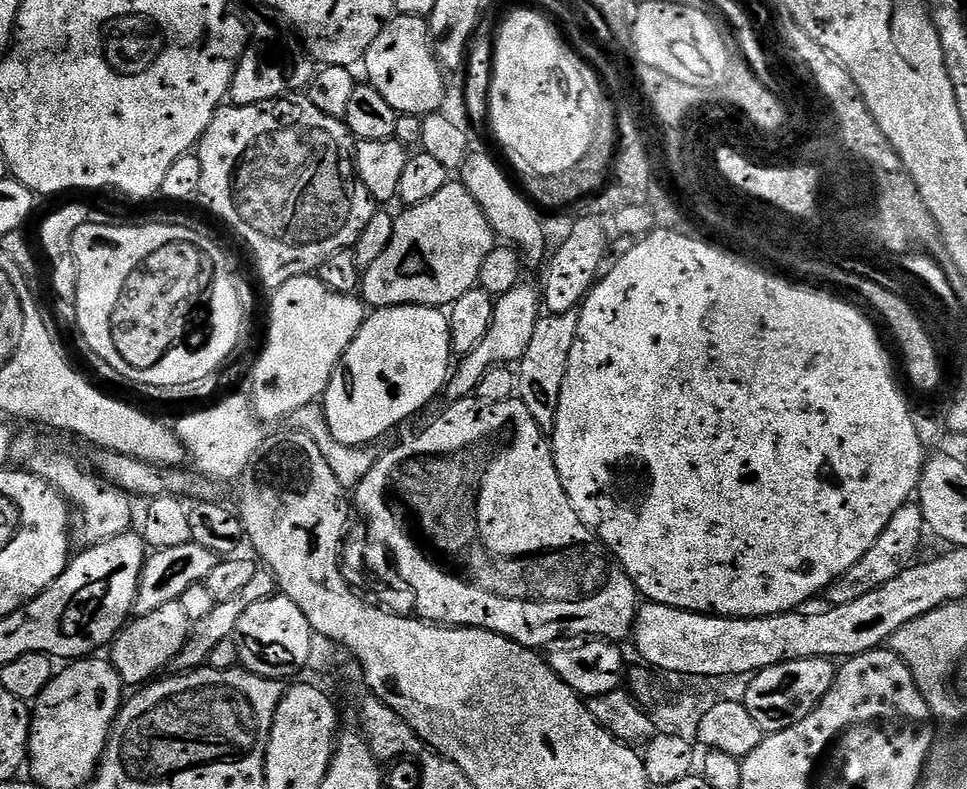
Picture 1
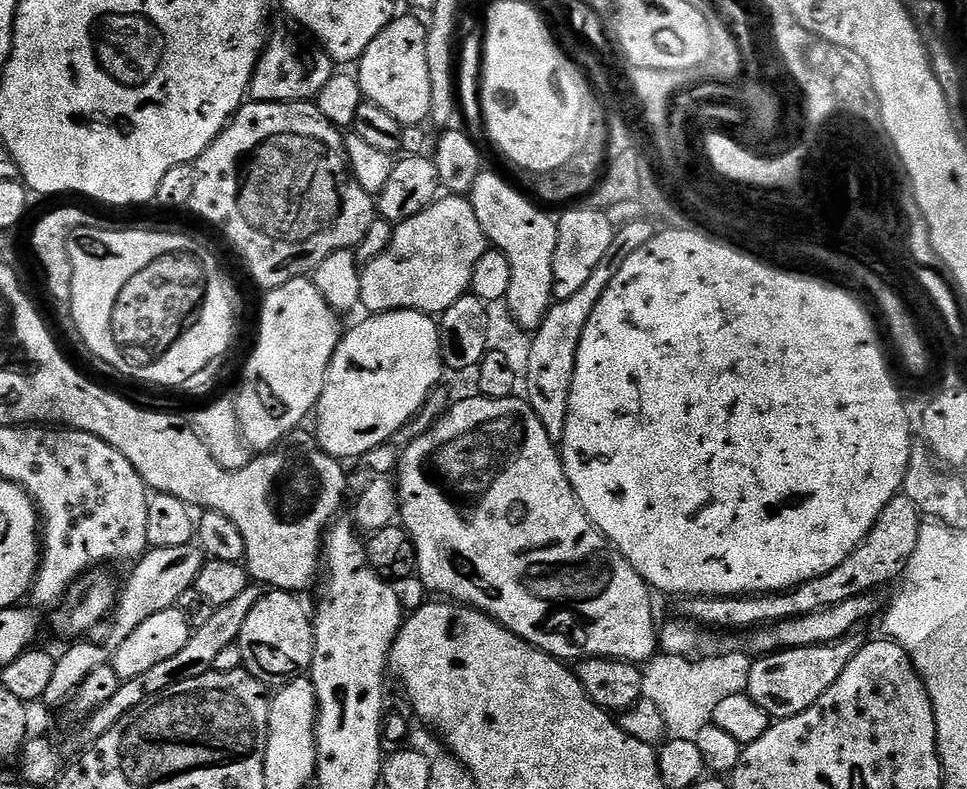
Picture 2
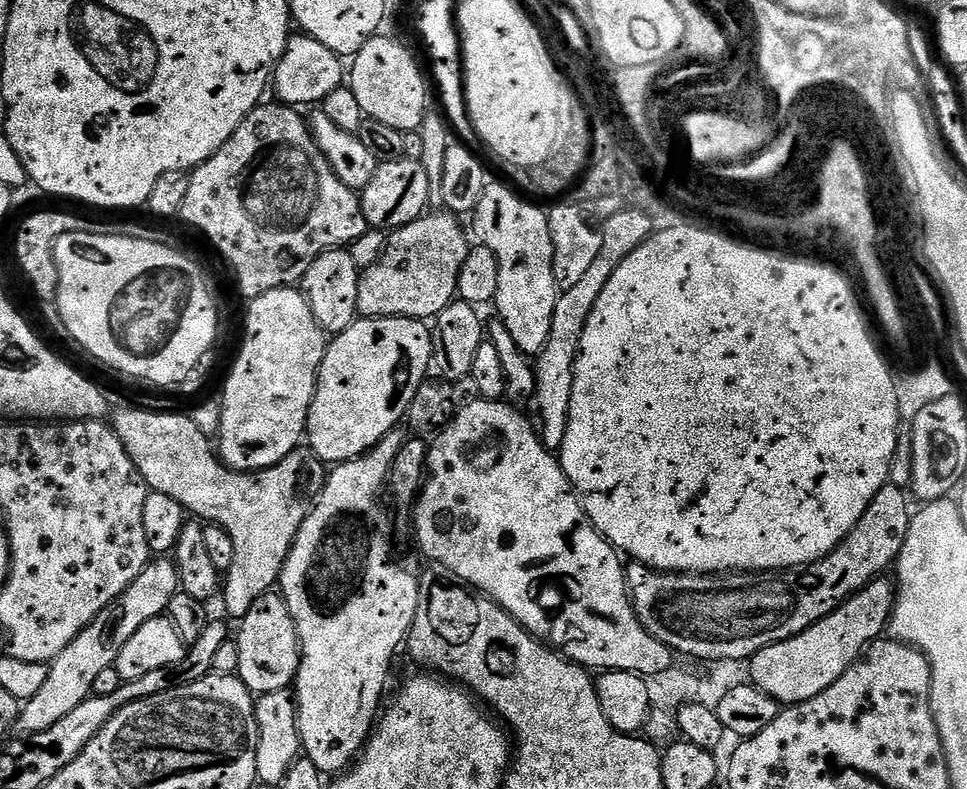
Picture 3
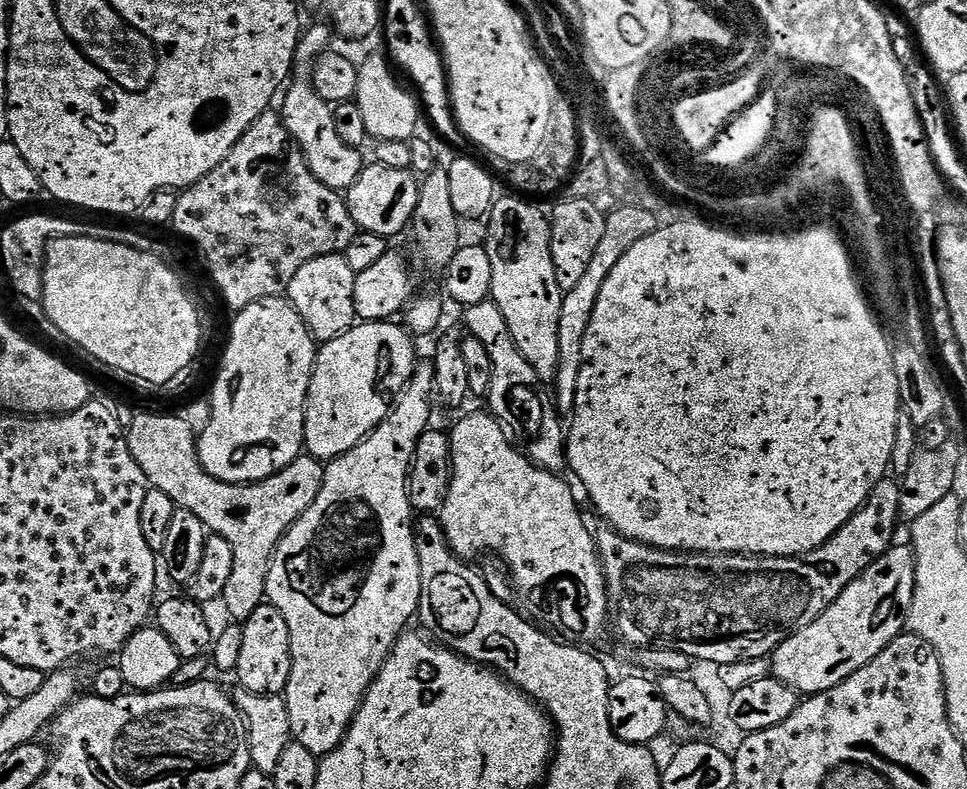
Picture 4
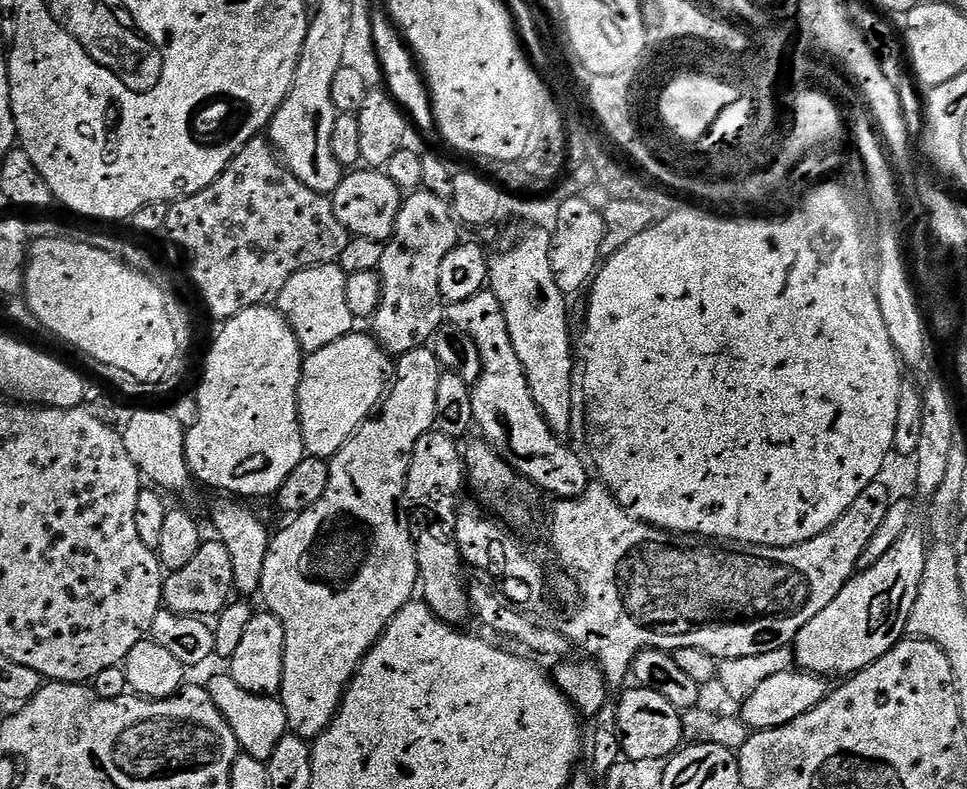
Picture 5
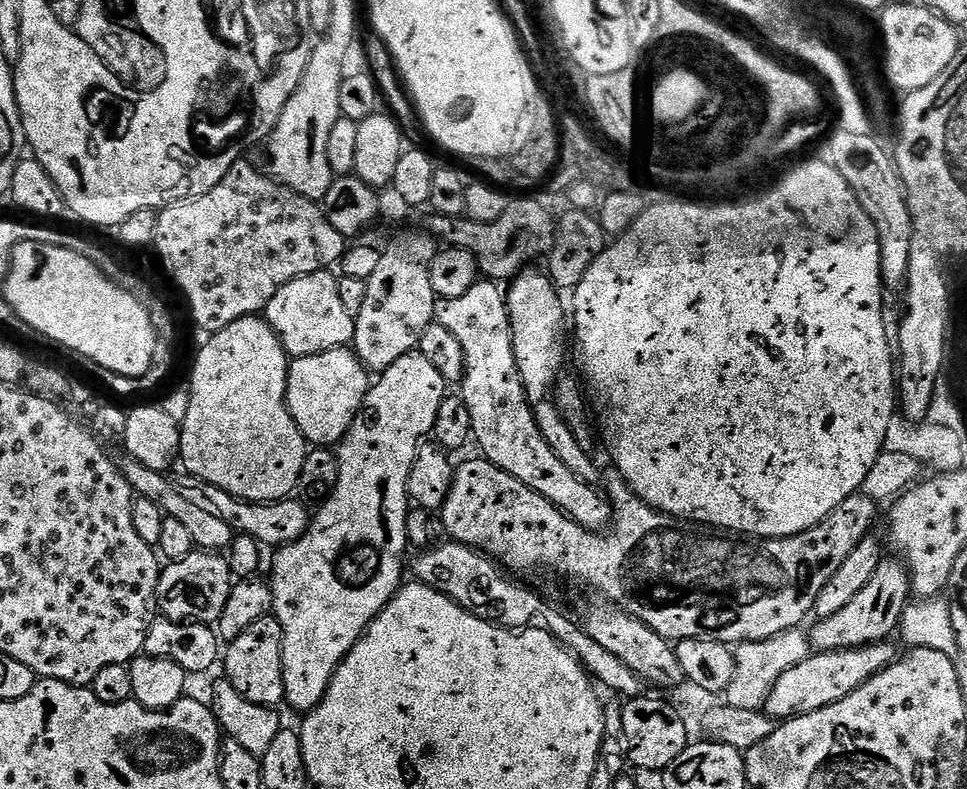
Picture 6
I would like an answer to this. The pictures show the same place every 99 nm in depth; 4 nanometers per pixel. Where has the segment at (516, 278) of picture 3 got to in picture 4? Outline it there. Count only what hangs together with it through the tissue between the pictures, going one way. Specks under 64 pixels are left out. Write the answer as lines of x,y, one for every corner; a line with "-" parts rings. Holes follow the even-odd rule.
516,194
501,195
486,217
490,254
490,270
494,270
491,300
506,317
510,338
522,350
522,358
534,366
541,384
555,381
558,370
558,318
564,292
554,278
554,258
550,250
552,226
547,215
535,208
535,203

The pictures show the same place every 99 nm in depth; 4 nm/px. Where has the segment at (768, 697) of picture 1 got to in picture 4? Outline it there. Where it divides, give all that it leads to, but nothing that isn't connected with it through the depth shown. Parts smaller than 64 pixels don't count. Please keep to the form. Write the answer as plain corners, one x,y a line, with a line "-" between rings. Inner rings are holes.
908,546
889,548
886,554
882,554
882,558
875,560
862,575
854,578
854,582
850,582
850,586
846,586
846,590
842,590
842,594
834,598
832,605
817,620
778,645
770,657
771,675
804,698
817,696
819,692
838,686
843,680
850,678
850,674
862,670
866,662
878,658
878,654
882,654
882,650
886,650
886,646
890,646
890,642
894,642
894,638
905,631
915,589
915,552

